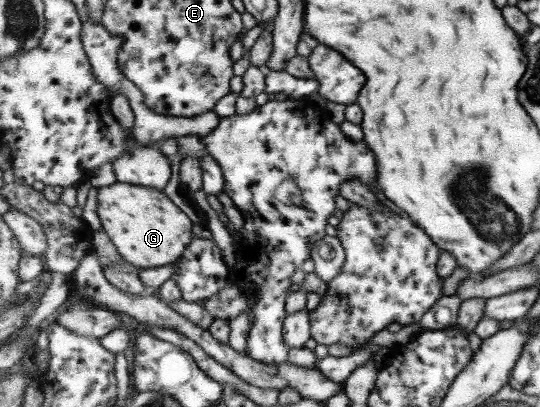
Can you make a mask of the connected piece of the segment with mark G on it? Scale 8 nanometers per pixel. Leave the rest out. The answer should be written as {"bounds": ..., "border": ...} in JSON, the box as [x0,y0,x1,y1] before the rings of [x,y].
{"bounds":[99,183,193,268],"border":[[[115,183],[99,191],[99,215],[119,253],[138,268],[177,263],[193,241],[193,221],[163,193],[149,187]]]}

